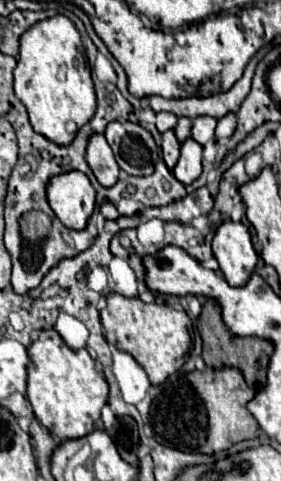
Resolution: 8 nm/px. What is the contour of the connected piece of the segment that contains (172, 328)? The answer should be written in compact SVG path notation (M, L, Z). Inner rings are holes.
M119 293L107 295L107 305L101 309L101 323L105 327L105 339L123 353L129 353L149 375L153 385L165 383L173 373L177 373L185 355L189 353L191 320L183 309L173 309L157 303L143 303L139 297L123 297Z

